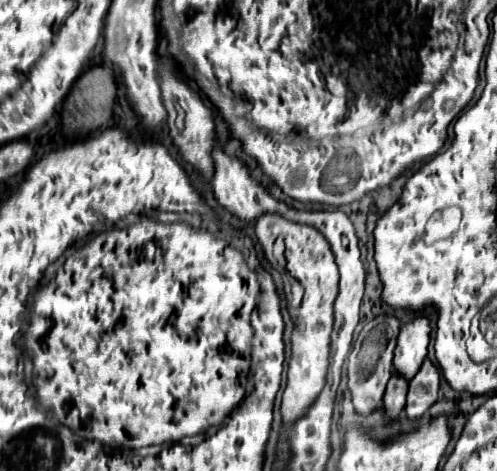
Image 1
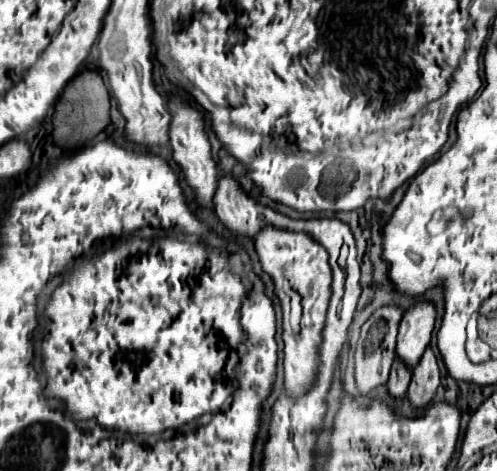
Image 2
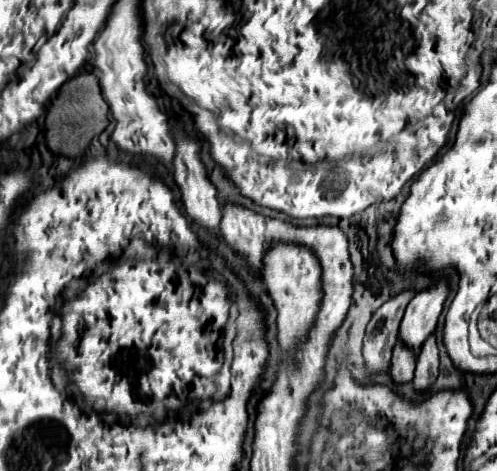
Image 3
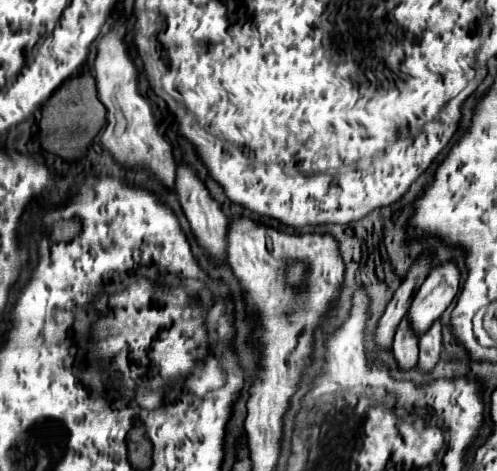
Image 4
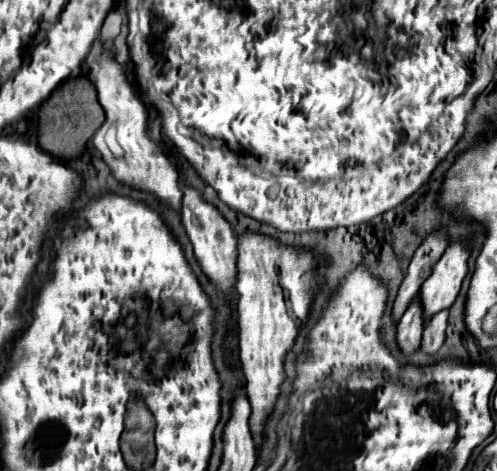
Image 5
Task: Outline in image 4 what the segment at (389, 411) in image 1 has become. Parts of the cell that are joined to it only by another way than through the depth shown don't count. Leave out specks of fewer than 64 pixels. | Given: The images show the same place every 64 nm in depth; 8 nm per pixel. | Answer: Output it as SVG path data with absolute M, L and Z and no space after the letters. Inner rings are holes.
M402 320L400 328L396 330L394 344L392 344L392 354L396 358L398 368L404 370L404 372L412 370L418 362L418 338L412 334L406 320Z

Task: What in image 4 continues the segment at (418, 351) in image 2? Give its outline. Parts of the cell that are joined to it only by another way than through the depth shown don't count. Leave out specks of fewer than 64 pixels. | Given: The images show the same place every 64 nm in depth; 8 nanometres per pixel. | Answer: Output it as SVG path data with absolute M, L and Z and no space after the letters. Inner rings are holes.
M454 264L440 266L430 272L426 282L416 292L410 308L408 308L408 326L416 336L422 336L430 330L430 326L440 318L440 314L448 308L458 292L460 272Z

